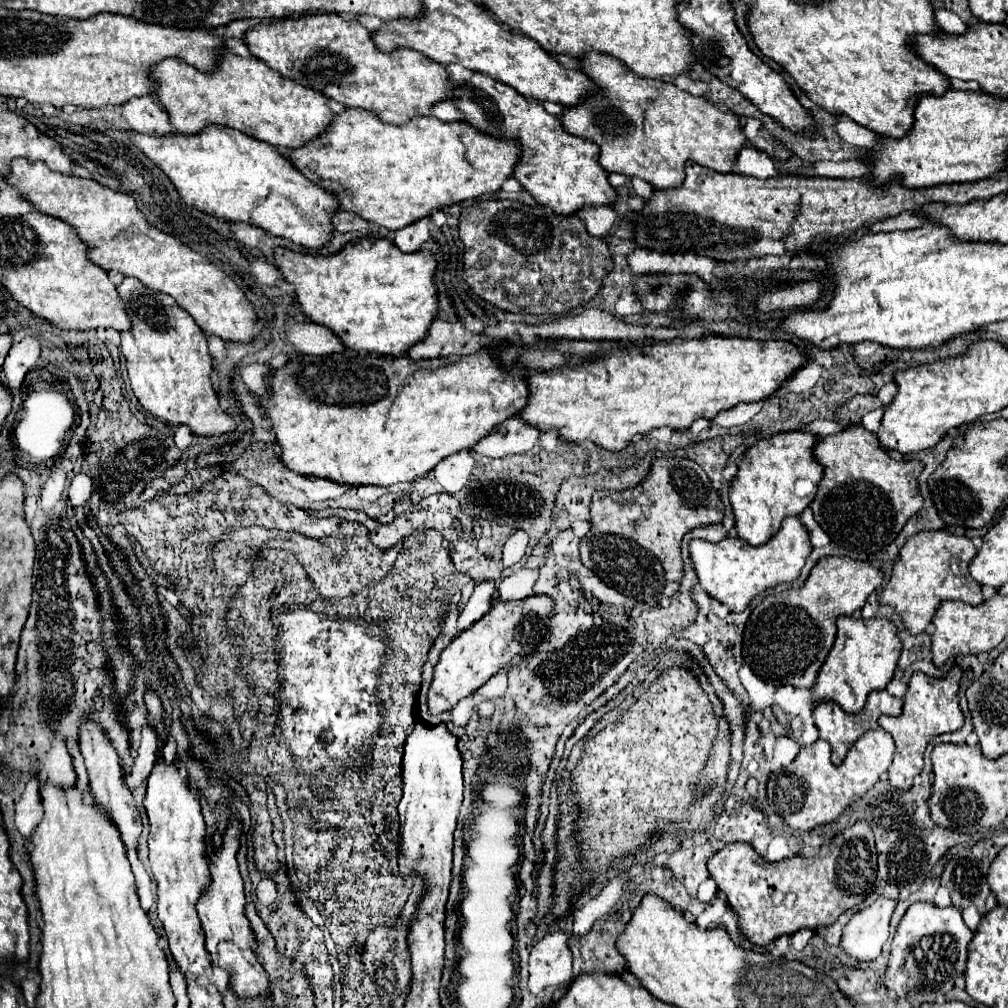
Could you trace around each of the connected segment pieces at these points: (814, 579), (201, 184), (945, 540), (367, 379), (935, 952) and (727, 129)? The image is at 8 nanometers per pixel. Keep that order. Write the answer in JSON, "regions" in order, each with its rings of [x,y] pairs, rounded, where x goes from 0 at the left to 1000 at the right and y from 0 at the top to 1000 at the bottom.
{"regions":[[[[817,552],[806,563],[802,575],[794,583],[782,583],[772,589],[762,589],[744,609],[740,623],[738,623],[738,637],[736,637],[736,653],[748,665],[752,673],[764,679],[784,679],[788,683],[806,683],[810,677],[812,665],[819,655],[827,631],[829,631],[829,613],[843,611],[845,607],[853,605],[859,593],[875,579],[875,567],[861,558],[845,556],[837,552]]],[[[210,123],[198,129],[194,135],[187,135],[187,133],[149,135],[141,131],[129,131],[129,139],[169,177],[175,190],[179,192],[179,198],[188,206],[194,206],[198,210],[204,210],[208,214],[214,214],[226,220],[244,220],[244,222],[256,224],[270,234],[286,236],[292,242],[310,246],[310,248],[323,242],[329,234],[327,216],[335,208],[335,198],[327,190],[317,187],[315,183],[302,177],[268,143],[250,139],[248,135],[242,135],[240,131],[230,131],[230,127],[222,127],[216,123]]],[[[938,526],[911,528],[899,536],[887,558],[883,577],[871,589],[871,597],[885,601],[893,611],[895,619],[903,629],[917,627],[935,595],[952,595],[964,601],[976,597],[972,589],[972,579],[962,573],[960,560],[968,552],[968,544],[962,534],[946,532]]],[[[524,347],[516,359],[514,365],[510,365],[508,369],[498,369],[494,365],[494,361],[482,351],[482,349],[472,349],[472,351],[464,351],[464,353],[446,353],[444,361],[417,361],[413,357],[407,355],[383,355],[383,353],[375,353],[375,351],[329,351],[329,353],[308,353],[308,359],[302,357],[288,357],[284,363],[280,365],[272,365],[268,367],[268,371],[264,373],[266,383],[268,383],[268,391],[266,393],[256,393],[252,391],[252,395],[256,397],[256,403],[262,407],[262,413],[268,415],[270,419],[270,429],[274,431],[274,440],[280,444],[280,460],[298,472],[312,472],[312,474],[321,474],[333,480],[343,480],[343,482],[379,482],[385,484],[389,480],[397,480],[397,478],[411,478],[415,472],[425,470],[427,466],[433,464],[433,460],[458,446],[458,444],[468,444],[476,435],[484,433],[488,429],[488,425],[508,413],[512,413],[524,399],[524,383],[522,383],[522,369],[520,365],[528,365],[528,367],[548,367],[554,363],[560,363],[563,359],[573,359],[573,355],[562,355],[550,347]]],[[[923,895],[905,897],[891,917],[885,933],[883,954],[877,976],[891,990],[901,990],[911,996],[931,994],[946,980],[946,972],[958,960],[958,942],[964,933],[962,921],[956,917],[952,903],[946,899],[931,901]]],[[[581,52],[573,58],[573,63],[575,69],[591,83],[591,91],[581,93],[571,105],[560,105],[556,121],[562,131],[583,137],[595,145],[593,161],[601,171],[635,175],[651,187],[671,187],[671,183],[679,179],[681,159],[708,167],[710,171],[726,171],[728,157],[740,143],[740,135],[734,129],[730,113],[716,111],[706,101],[673,89],[669,83],[663,83],[659,79],[635,77],[621,63],[615,63],[615,60],[597,52]]]]}

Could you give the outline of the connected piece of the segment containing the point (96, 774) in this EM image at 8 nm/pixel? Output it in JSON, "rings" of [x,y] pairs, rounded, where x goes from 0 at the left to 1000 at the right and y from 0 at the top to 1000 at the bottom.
{"rings":[[[83,716],[79,722],[79,746],[85,754],[85,764],[87,764],[87,772],[89,772],[89,784],[91,784],[91,792],[93,792],[93,800],[101,802],[107,806],[109,813],[113,815],[113,819],[119,825],[119,833],[123,835],[125,843],[137,843],[137,831],[141,827],[141,812],[139,806],[135,804],[133,792],[127,786],[127,782],[121,776],[121,760],[119,760],[119,752],[113,746],[107,730],[103,728],[103,724],[93,718],[93,716]]]}

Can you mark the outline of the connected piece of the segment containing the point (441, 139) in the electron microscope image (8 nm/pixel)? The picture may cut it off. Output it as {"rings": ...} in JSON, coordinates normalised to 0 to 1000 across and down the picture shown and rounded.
{"rings":[[[343,107],[341,111],[333,113],[325,127],[312,139],[298,147],[286,149],[284,157],[294,165],[304,165],[317,177],[337,181],[357,206],[357,214],[361,218],[385,228],[397,228],[415,216],[425,214],[429,208],[496,188],[498,181],[506,177],[514,155],[516,149],[510,139],[478,135],[478,131],[468,131],[468,127],[464,127],[460,121],[437,121],[429,115],[411,115],[403,123],[391,125],[377,121],[365,109]]]}

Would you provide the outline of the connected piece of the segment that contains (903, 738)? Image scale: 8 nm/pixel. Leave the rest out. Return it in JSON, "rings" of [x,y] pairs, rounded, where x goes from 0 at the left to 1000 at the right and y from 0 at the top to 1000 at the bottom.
{"rings":[[[944,661],[942,667],[937,673],[925,673],[919,671],[917,667],[907,667],[903,677],[901,677],[901,687],[897,690],[897,702],[895,708],[885,712],[885,710],[873,710],[871,718],[885,728],[889,736],[889,746],[887,746],[887,756],[881,762],[883,778],[901,784],[905,780],[905,774],[909,768],[915,766],[915,752],[921,736],[937,726],[946,726],[954,722],[956,718],[956,708],[950,700],[950,679],[954,673],[954,665],[950,661]]]}

